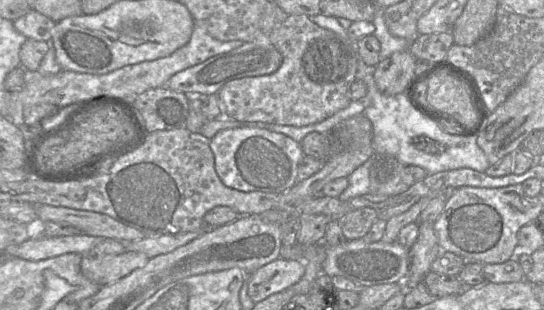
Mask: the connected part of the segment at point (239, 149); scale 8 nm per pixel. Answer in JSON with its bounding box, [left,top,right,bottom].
[210,126,304,192]

